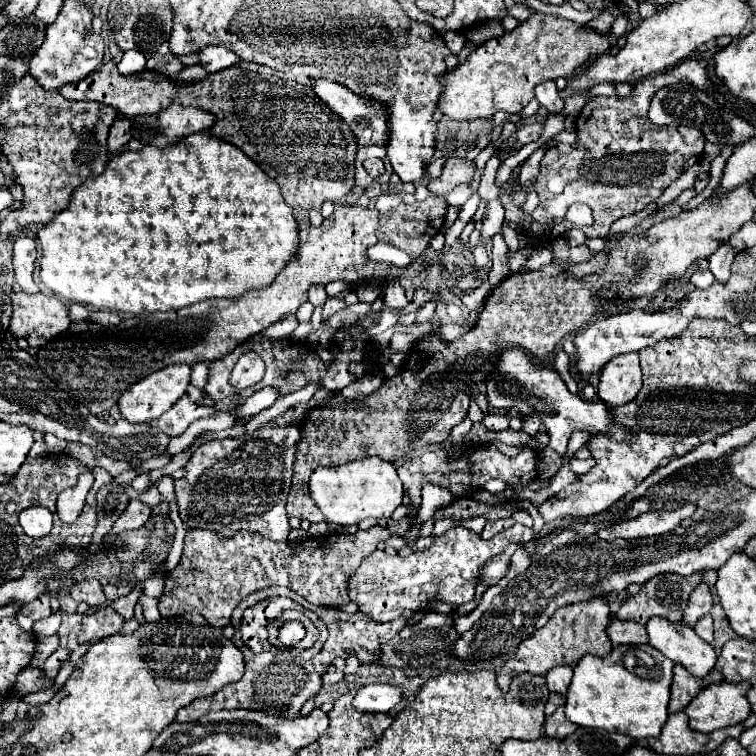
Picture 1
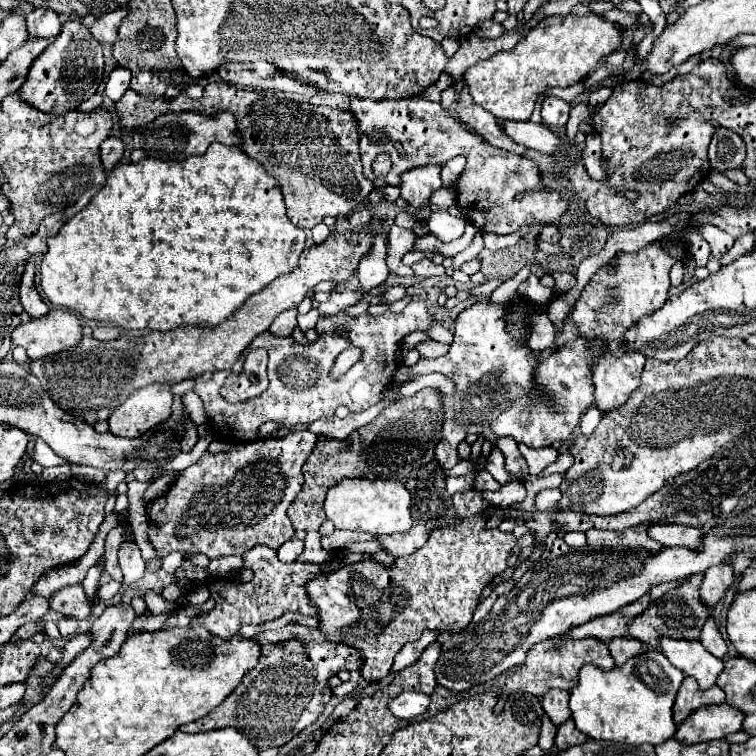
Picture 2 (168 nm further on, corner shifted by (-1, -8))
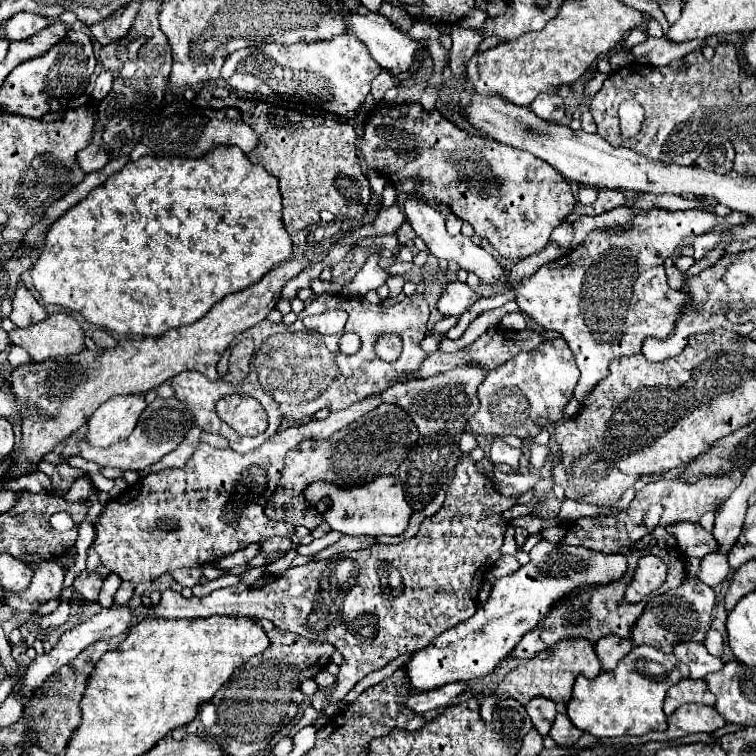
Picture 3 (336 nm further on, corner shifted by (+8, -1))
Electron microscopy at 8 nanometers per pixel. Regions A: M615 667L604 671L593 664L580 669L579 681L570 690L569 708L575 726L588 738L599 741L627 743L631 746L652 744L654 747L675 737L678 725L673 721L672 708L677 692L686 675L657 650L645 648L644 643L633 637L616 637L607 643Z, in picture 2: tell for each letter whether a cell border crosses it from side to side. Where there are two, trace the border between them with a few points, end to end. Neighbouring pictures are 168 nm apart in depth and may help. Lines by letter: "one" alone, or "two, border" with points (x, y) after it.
A: two, border (645, 648), (641, 653), (630, 657), (624, 663), (615, 665)

